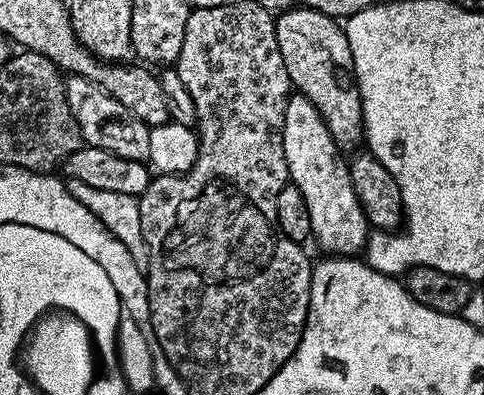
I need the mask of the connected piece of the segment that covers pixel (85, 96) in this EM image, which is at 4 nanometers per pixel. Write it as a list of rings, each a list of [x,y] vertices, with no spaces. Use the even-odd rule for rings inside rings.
[[[71,74],[66,77],[65,83],[69,110],[73,110],[73,118],[77,118],[86,147],[109,150],[109,154],[121,154],[121,158],[149,161],[151,129],[145,122],[141,122],[141,118],[129,114],[129,110],[125,110],[117,98],[96,86],[92,80]]]

